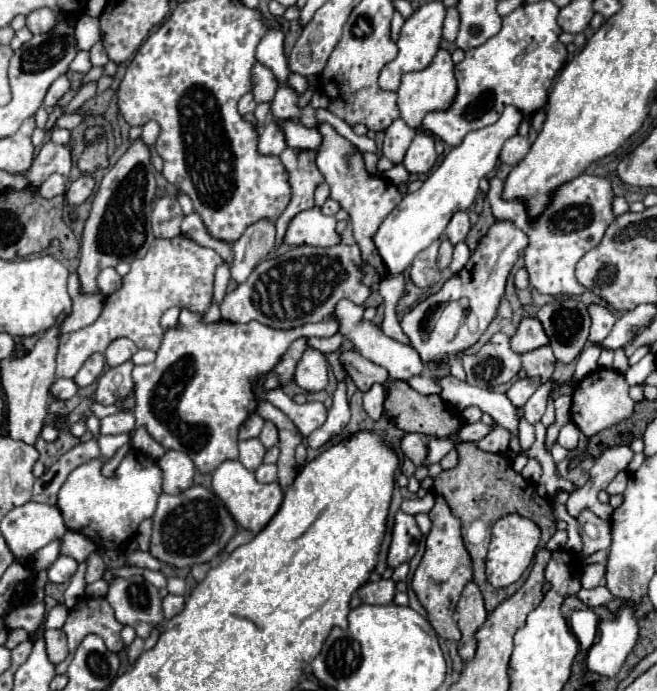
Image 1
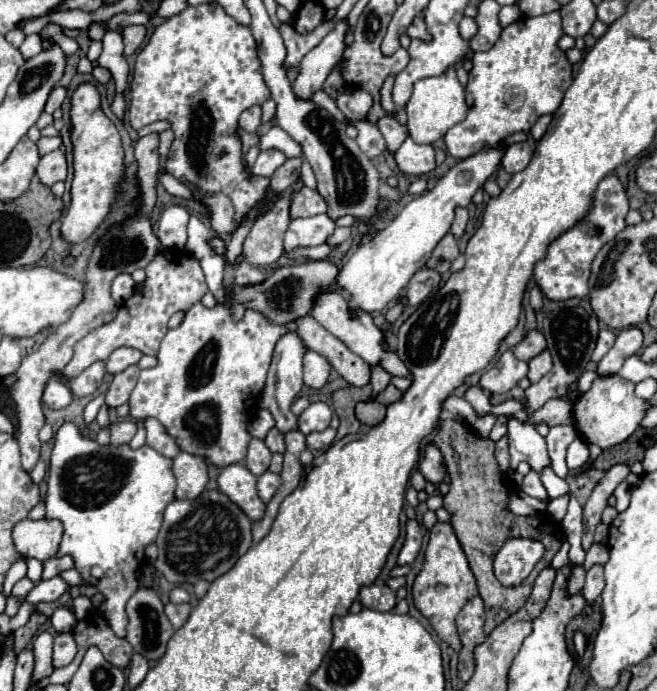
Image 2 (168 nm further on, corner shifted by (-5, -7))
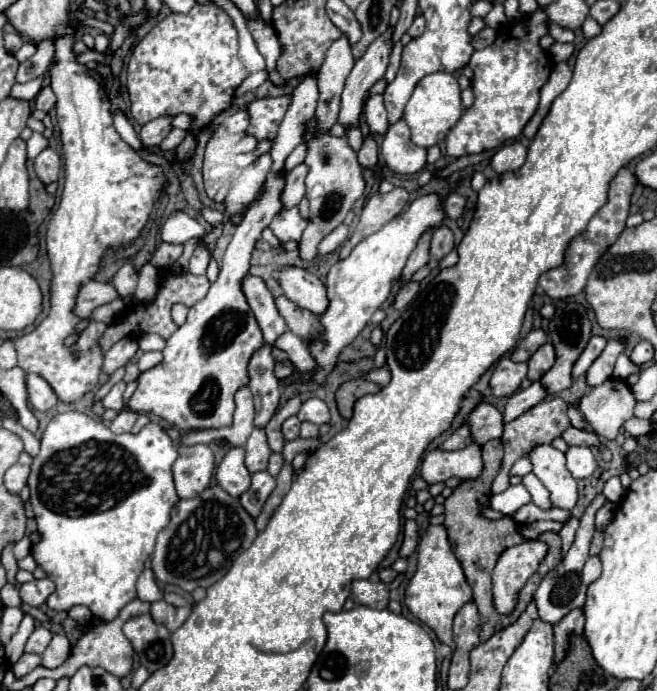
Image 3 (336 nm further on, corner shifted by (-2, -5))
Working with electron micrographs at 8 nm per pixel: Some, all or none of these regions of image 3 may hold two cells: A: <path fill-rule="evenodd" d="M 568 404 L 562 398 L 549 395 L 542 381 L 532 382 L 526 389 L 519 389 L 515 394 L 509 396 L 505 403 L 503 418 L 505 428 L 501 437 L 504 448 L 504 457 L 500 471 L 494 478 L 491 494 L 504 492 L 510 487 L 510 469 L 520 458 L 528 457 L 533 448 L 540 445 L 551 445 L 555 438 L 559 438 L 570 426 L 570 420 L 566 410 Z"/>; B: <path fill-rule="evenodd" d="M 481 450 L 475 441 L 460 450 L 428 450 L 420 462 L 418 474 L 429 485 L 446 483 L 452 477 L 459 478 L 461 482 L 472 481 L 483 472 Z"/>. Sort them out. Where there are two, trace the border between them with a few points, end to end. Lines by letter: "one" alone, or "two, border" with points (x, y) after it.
A: two, border (549, 396), (546, 396), (517, 417), (505, 423)
B: one

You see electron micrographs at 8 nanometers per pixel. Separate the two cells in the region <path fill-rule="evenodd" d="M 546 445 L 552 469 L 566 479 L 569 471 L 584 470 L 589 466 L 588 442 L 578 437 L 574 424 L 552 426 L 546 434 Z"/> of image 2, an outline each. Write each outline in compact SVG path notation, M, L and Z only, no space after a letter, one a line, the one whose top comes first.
M574 424L552 426L546 434L546 445L552 469L557 476L566 479L569 473L566 455L568 446L578 437Z
M577 437L568 446L566 462L569 471L584 470L589 466L590 459L590 444L585 442L583 438Z

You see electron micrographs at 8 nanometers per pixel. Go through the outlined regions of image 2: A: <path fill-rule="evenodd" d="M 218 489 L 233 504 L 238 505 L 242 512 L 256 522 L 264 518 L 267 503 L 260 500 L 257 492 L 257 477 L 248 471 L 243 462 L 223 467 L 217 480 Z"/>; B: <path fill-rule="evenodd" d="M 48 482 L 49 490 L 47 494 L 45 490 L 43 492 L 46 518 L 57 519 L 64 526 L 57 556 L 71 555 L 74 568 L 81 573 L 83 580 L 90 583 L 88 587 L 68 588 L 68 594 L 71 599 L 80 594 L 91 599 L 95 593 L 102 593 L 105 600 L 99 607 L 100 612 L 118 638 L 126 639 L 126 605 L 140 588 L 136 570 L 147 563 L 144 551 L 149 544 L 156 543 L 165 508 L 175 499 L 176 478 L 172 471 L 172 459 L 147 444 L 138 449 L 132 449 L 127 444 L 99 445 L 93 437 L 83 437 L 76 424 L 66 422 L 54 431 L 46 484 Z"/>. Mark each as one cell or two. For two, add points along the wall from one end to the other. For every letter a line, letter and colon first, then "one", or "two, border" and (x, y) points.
A: one
B: one

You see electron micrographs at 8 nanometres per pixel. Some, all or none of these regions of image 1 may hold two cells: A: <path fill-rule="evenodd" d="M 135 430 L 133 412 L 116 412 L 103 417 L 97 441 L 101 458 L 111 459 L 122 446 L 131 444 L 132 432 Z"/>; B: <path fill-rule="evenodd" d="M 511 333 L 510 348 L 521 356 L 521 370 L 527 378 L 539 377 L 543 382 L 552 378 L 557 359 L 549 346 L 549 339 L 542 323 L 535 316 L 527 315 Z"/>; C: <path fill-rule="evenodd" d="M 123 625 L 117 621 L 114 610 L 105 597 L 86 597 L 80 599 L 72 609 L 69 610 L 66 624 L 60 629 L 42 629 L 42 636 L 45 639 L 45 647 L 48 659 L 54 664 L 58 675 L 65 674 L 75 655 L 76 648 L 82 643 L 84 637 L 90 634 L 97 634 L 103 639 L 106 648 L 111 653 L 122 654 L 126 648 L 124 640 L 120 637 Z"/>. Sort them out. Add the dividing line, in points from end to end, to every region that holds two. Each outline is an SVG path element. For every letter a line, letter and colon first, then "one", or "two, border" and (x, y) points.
A: two, border (131, 433), (129, 431), (120, 434), (99, 435)
B: two, border (548, 345), (543, 344), (520, 355)
C: two, border (63, 628), (63, 632), (66, 635), (68, 653), (55, 666)

